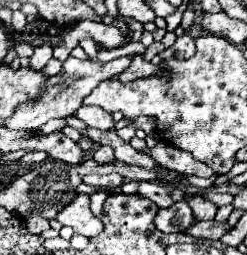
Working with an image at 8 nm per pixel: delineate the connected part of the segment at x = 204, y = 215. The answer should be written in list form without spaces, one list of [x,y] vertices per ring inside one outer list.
[[[195,195],[195,197],[191,197],[189,199],[189,207],[193,209],[193,215],[195,215],[195,219],[199,219],[199,221],[209,221],[209,219],[213,219],[215,217],[215,213],[217,213],[217,205],[213,203],[213,201],[209,201],[207,197],[203,197],[203,195]]]

